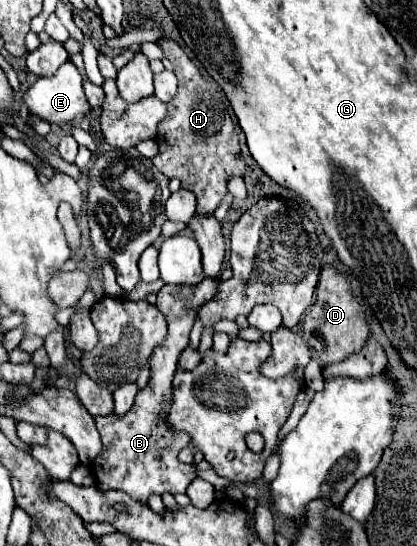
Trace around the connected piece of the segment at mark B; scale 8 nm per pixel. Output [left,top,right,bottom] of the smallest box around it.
[93,279,217,503]

